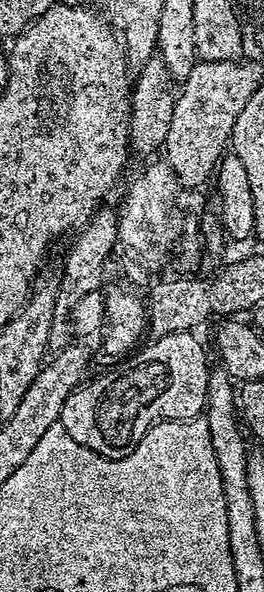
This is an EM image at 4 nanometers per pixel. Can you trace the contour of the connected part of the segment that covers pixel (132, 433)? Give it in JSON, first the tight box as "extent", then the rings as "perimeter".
{"extent":[60,331,211,460],"perimeter":[[[186,331],[168,334],[167,337],[162,337],[159,340],[151,340],[146,344],[147,348],[144,348],[144,346],[139,347],[129,358],[116,363],[114,367],[104,371],[101,376],[87,381],[81,387],[75,389],[72,394],[68,395],[68,400],[64,403],[60,421],[64,426],[64,430],[68,430],[68,434],[72,434],[72,438],[76,438],[76,442],[80,442],[80,446],[88,446],[88,450],[92,450],[109,460],[119,460],[128,455],[137,446],[140,438],[144,438],[144,434],[148,434],[148,430],[152,430],[154,424],[159,424],[162,420],[193,420],[201,417],[206,406],[211,365],[209,363],[206,364],[206,352],[202,349],[201,342],[194,335],[193,331]]]}

